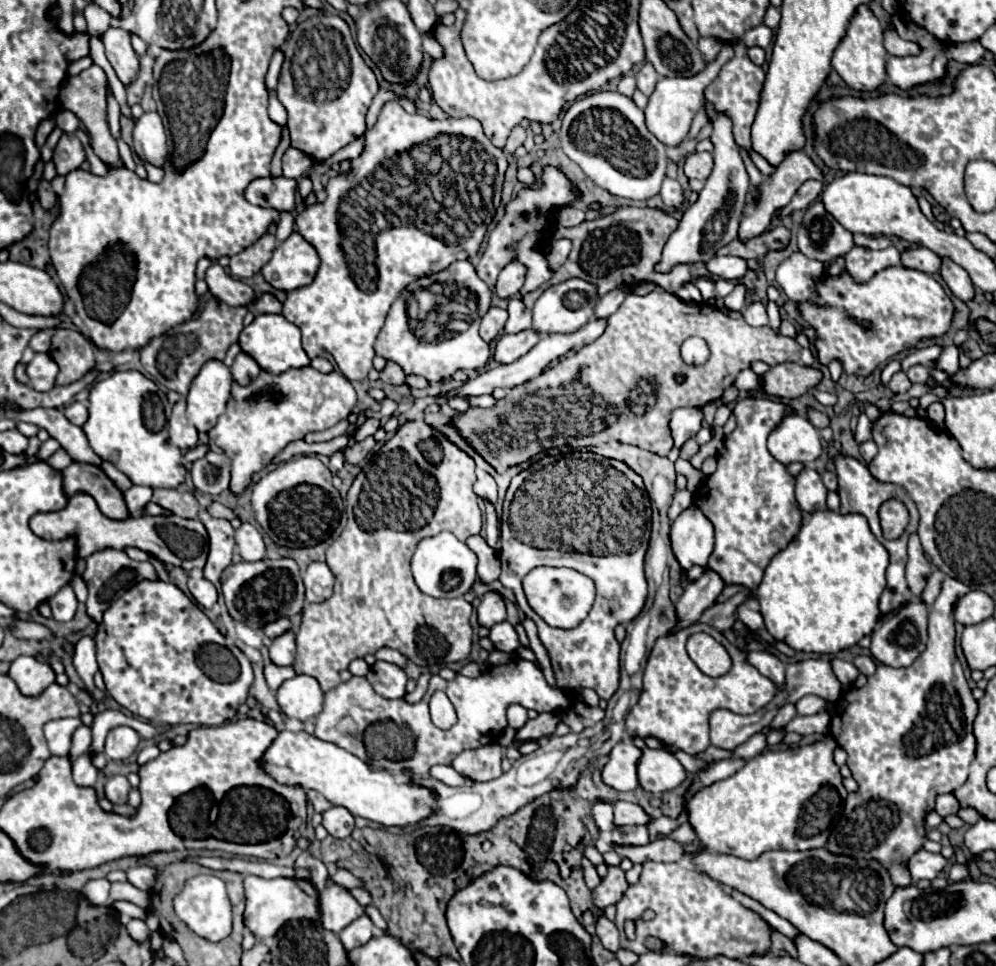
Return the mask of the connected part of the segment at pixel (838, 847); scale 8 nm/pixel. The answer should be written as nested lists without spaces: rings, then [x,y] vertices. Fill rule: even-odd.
[[[947,577],[943,589],[929,609],[929,643],[911,667],[895,669],[879,663],[875,675],[871,675],[861,689],[847,691],[831,711],[829,733],[839,747],[847,751],[847,765],[853,779],[859,783],[859,791],[845,803],[841,835],[831,835],[827,849],[841,855],[851,855],[855,859],[877,859],[881,861],[897,887],[907,887],[911,883],[907,871],[907,859],[917,853],[925,841],[925,815],[933,811],[935,797],[941,793],[951,793],[967,779],[967,767],[975,757],[975,737],[973,719],[977,715],[977,701],[971,695],[967,679],[963,675],[961,663],[955,655],[955,619],[953,609],[961,595],[969,591],[957,579]]]

